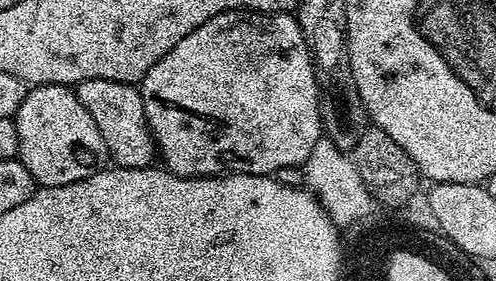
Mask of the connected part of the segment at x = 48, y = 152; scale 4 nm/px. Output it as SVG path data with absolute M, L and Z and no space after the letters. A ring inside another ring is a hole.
M38 83L30 86L16 116L19 129L17 158L37 187L71 185L91 177L110 162L109 150L91 113L77 100L77 92L63 83Z

